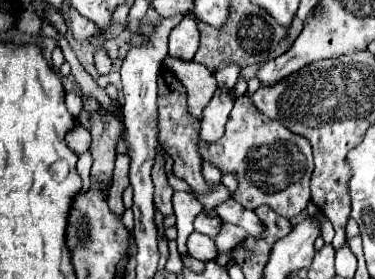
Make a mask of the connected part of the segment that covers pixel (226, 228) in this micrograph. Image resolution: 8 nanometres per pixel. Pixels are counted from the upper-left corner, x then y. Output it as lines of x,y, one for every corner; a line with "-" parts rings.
223,223
221,227
221,233
215,237
215,245
219,249
219,253
229,253
235,245
239,245
243,239
245,239
245,231
237,225
229,225
229,223

